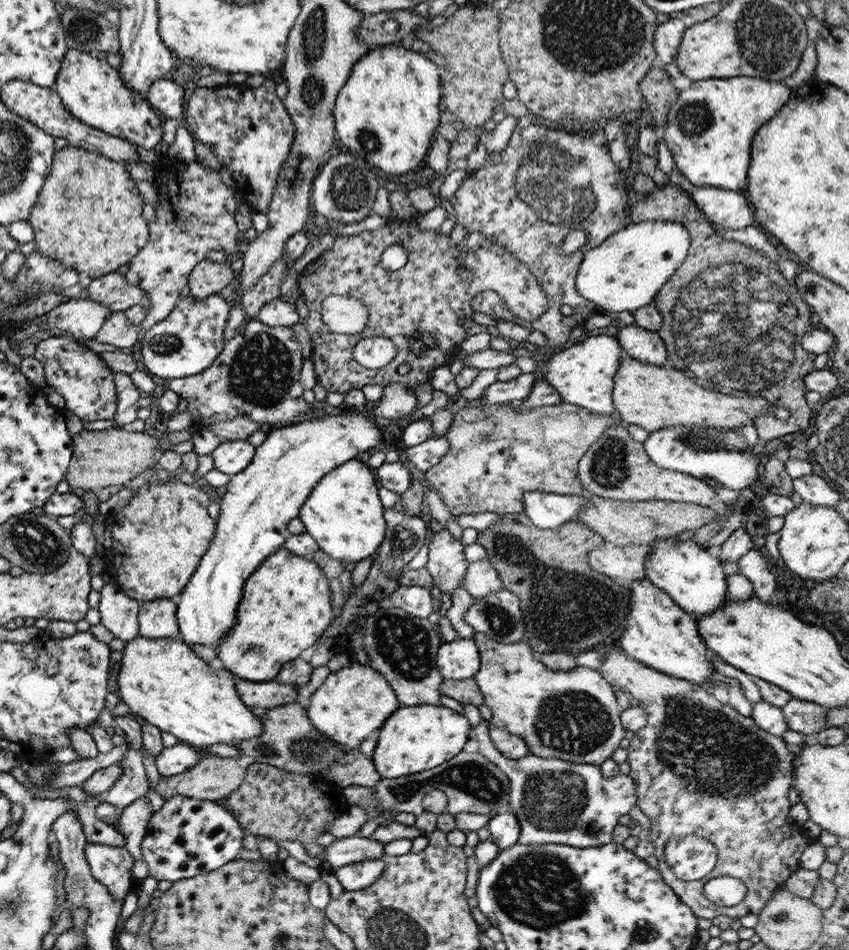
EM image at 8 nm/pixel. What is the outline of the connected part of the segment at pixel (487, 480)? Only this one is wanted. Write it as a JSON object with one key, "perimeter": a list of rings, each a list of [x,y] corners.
{"perimeter":[[[518,401],[492,406],[467,403],[453,414],[455,419],[445,434],[447,452],[437,464],[423,472],[425,484],[441,494],[443,505],[453,517],[478,512],[496,512],[506,516],[522,512],[525,492],[580,494],[583,489],[576,473],[578,460],[603,432],[619,423],[614,414],[595,414],[563,402],[523,412],[515,412],[512,409],[514,403]]]}

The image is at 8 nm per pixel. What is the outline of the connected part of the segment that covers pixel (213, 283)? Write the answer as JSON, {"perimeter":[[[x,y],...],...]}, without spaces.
{"perimeter":[[[207,258],[198,262],[189,273],[186,286],[189,295],[196,300],[203,300],[211,295],[219,294],[227,284],[233,283],[229,262],[221,265]]]}

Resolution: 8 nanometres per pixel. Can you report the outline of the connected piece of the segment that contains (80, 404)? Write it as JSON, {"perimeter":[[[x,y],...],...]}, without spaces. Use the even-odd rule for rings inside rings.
{"perimeter":[[[48,337],[39,341],[34,346],[32,357],[42,364],[44,382],[56,390],[57,394],[64,400],[64,409],[70,410],[83,422],[93,422],[93,420],[112,420],[116,411],[116,388],[114,385],[114,374],[112,370],[99,358],[99,355],[87,349],[81,343],[77,343],[67,337]]]}

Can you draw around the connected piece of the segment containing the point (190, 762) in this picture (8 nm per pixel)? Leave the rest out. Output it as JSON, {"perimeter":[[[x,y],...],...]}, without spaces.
{"perimeter":[[[177,742],[175,745],[163,747],[154,763],[161,777],[173,777],[192,768],[199,759],[199,754],[190,745]]]}

